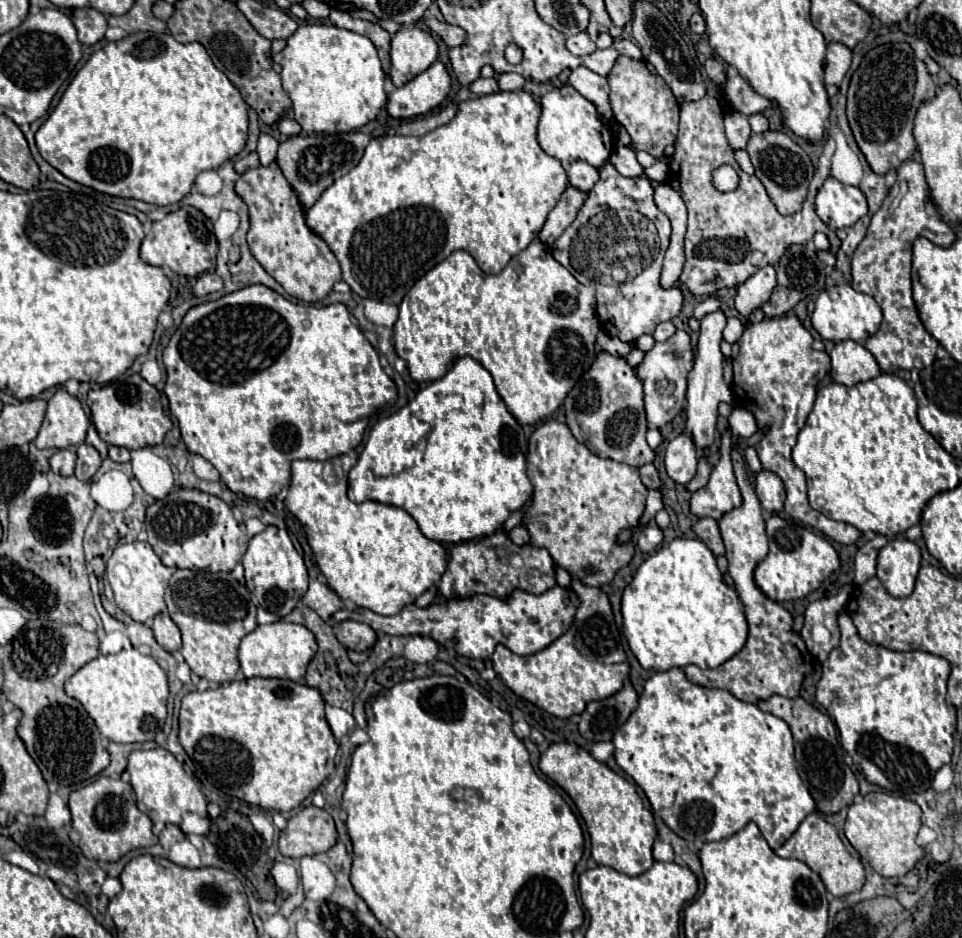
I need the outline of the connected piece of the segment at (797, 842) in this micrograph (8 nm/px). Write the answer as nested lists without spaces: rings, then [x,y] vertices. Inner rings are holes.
[[[810,813],[800,823],[800,827],[796,829],[796,833],[776,851],[776,855],[786,857],[786,859],[804,861],[812,871],[816,871],[822,877],[826,889],[834,897],[844,897],[844,895],[856,893],[864,885],[864,867],[862,867],[862,863],[848,853],[846,845],[838,837],[836,827],[830,825],[830,823],[826,823],[818,813]]]

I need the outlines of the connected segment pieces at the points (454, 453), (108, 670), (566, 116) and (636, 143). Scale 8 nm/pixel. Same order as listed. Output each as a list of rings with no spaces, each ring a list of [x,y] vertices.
[[[462,357],[454,363],[454,367],[438,381],[432,381],[426,389],[422,389],[414,401],[410,401],[406,407],[402,407],[398,413],[380,419],[368,435],[368,441],[364,445],[362,455],[358,457],[358,463],[352,467],[350,477],[348,477],[348,497],[356,503],[362,503],[366,499],[370,501],[378,501],[378,503],[386,503],[386,505],[394,505],[400,509],[406,509],[414,521],[418,523],[420,531],[438,543],[460,543],[460,541],[470,541],[470,539],[480,539],[484,535],[494,533],[508,517],[512,511],[522,509],[526,505],[526,501],[532,497],[532,483],[526,475],[526,449],[528,449],[528,441],[524,437],[522,427],[518,425],[518,421],[508,413],[504,401],[500,399],[492,375],[472,357]]]
[[[122,649],[116,655],[98,655],[82,669],[78,669],[64,685],[66,695],[82,703],[88,715],[94,719],[98,731],[114,743],[144,743],[152,741],[166,721],[166,699],[168,699],[168,681],[166,673],[150,655],[142,655],[138,649]]]
[[[572,85],[552,89],[542,99],[542,117],[538,125],[538,143],[540,147],[550,155],[556,157],[562,163],[574,163],[574,161],[586,161],[594,167],[602,167],[604,161],[608,161],[612,153],[612,143],[606,143],[604,149],[604,123],[600,121],[600,115],[592,101],[582,97]]]
[[[618,57],[616,65],[608,73],[610,85],[610,107],[616,121],[630,133],[634,151],[646,151],[660,157],[668,145],[674,145],[678,135],[678,113],[680,105],[674,101],[670,87],[658,73],[650,69],[644,61],[634,61],[630,57]]]

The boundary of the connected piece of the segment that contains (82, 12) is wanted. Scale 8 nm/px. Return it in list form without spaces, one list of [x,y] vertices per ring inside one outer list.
[[[76,9],[72,13],[72,21],[78,29],[78,39],[82,45],[98,43],[108,29],[106,17],[96,9]]]

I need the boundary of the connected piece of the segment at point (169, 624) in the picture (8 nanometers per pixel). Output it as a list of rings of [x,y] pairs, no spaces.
[[[156,615],[154,623],[152,623],[152,631],[154,631],[154,637],[162,649],[172,653],[172,651],[178,651],[182,647],[180,631],[168,615]]]

